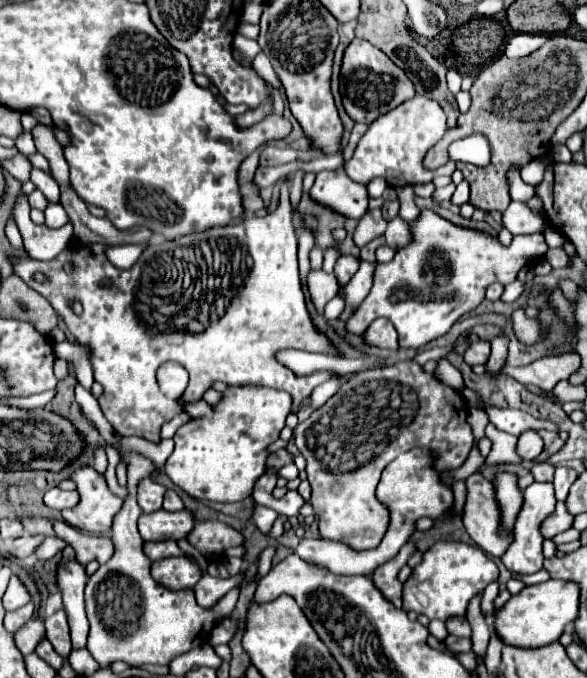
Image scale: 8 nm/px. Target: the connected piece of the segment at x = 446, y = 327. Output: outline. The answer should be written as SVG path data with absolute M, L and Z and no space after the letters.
M422 209L418 219L408 223L412 241L398 249L390 263L378 265L370 295L348 319L350 333L364 333L376 317L388 317L400 337L400 347L422 347L450 331L466 313L482 301L486 287L492 283L512 283L518 271L546 255L544 233L516 235L506 247L484 231L454 225L430 209Z

